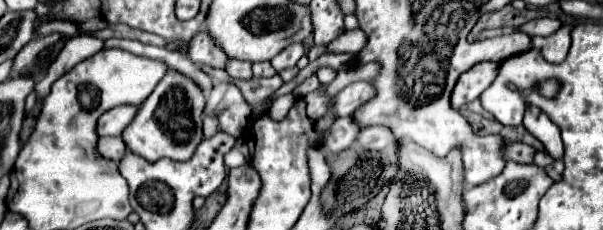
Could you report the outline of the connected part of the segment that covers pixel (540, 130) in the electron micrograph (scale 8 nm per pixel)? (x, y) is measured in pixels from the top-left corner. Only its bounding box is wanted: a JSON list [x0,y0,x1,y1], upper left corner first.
[524,106,564,160]

